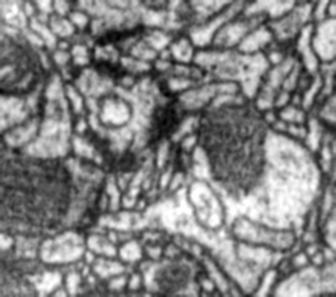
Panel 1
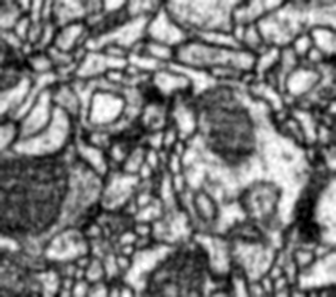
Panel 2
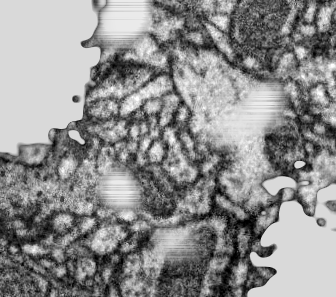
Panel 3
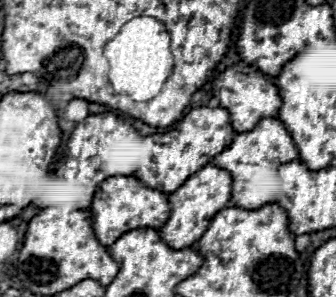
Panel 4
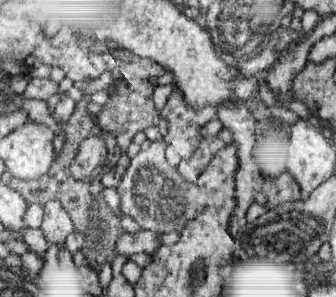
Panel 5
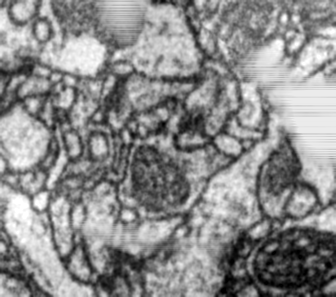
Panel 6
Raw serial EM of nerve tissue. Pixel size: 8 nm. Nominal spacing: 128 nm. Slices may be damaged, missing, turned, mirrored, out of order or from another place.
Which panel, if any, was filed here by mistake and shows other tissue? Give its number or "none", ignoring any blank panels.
4

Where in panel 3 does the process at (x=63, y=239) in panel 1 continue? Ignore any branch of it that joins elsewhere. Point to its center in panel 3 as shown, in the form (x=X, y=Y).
(x=104, y=241)

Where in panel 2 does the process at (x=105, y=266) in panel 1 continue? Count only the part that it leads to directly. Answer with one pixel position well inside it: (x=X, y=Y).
(x=95, y=271)

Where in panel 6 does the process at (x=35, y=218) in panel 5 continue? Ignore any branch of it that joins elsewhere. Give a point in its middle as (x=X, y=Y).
(x=41, y=201)

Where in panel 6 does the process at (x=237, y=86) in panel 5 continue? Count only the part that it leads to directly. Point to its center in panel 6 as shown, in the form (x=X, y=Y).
(x=212, y=65)

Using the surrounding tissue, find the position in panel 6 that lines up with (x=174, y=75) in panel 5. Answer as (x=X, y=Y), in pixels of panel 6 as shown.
(x=189, y=94)

